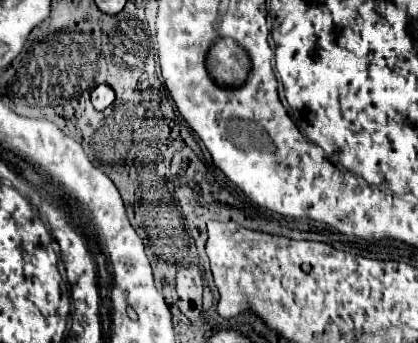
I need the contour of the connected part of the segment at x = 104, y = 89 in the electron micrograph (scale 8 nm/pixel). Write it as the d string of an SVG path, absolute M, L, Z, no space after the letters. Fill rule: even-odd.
M97 85L91 93L91 103L95 111L105 111L115 101L115 93L109 85Z

